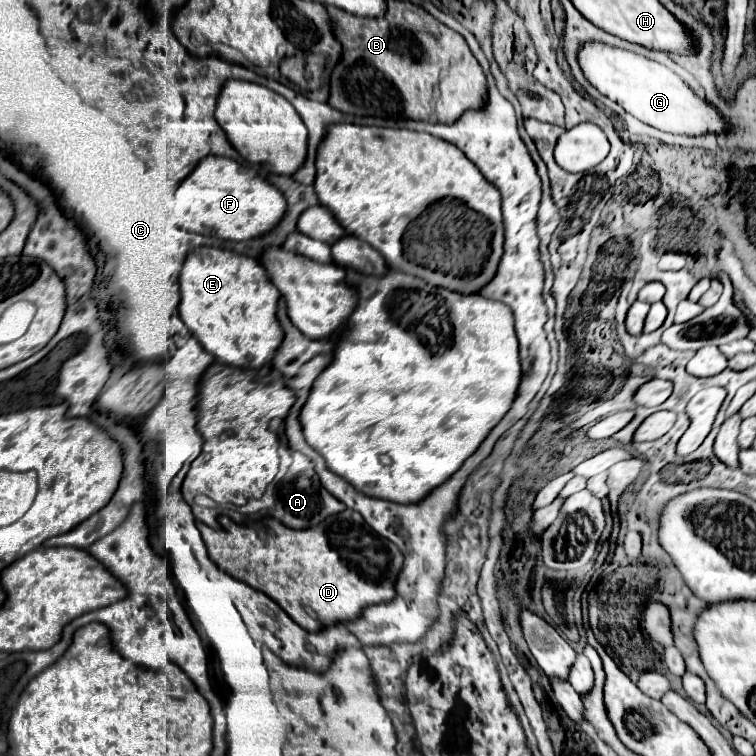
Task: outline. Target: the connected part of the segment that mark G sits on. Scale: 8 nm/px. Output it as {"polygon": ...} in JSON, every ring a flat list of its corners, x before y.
{"polygon":[[586,42,580,48,578,58,592,86,596,86,606,98,614,100,626,112,630,112,634,118,648,126,654,126,668,134,692,138,706,134,724,136,732,130,732,124,716,106,712,106,704,96,696,94,694,88,686,84,678,74,654,60,600,42]]}

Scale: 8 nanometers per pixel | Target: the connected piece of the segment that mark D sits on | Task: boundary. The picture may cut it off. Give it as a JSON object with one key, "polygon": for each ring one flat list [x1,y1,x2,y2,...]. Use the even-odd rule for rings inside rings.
{"polygon":[[354,510,330,516,322,526,310,530,292,530,274,518,248,526,240,526,226,516,220,516,218,522,222,530,198,522,208,554,218,568,270,596,308,632,358,620,366,606,396,598,394,582,404,556,396,544,378,536]]}

